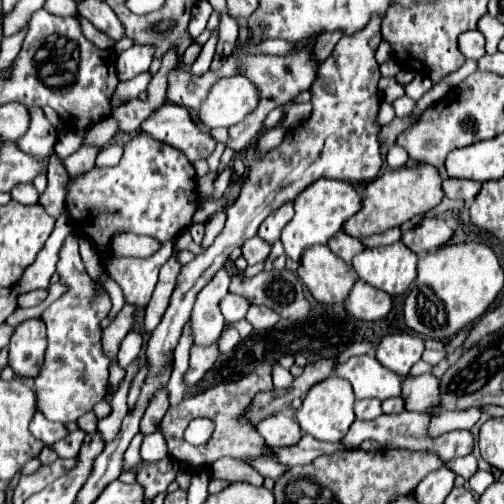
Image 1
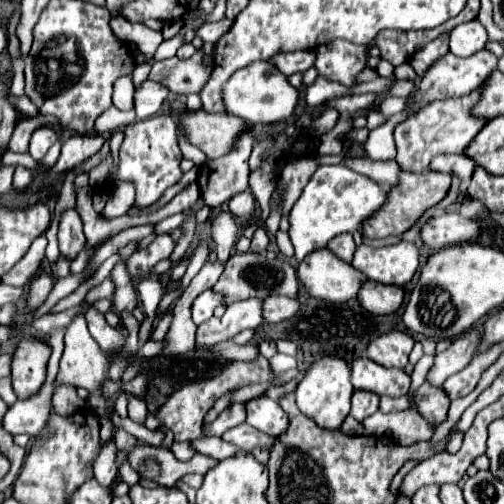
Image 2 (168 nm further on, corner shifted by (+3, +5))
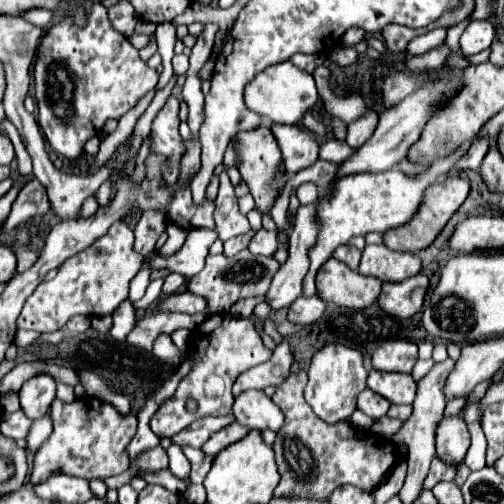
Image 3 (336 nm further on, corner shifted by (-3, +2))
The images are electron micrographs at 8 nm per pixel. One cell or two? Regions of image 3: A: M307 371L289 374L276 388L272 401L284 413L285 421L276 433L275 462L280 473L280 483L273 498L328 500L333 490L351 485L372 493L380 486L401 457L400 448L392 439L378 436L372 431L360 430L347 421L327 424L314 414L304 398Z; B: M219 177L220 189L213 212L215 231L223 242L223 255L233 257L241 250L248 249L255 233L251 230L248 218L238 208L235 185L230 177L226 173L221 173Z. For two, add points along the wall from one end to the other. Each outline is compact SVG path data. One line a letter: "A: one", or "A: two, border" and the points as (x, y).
A: one
B: two, border (250, 229), (236, 235), (223, 242)

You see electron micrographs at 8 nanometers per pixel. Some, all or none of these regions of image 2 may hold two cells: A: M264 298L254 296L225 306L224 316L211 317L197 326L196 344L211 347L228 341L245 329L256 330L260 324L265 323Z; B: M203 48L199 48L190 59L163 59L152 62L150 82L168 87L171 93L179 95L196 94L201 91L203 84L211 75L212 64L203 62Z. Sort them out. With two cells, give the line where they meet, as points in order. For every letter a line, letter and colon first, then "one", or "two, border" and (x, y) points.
A: one
B: one

